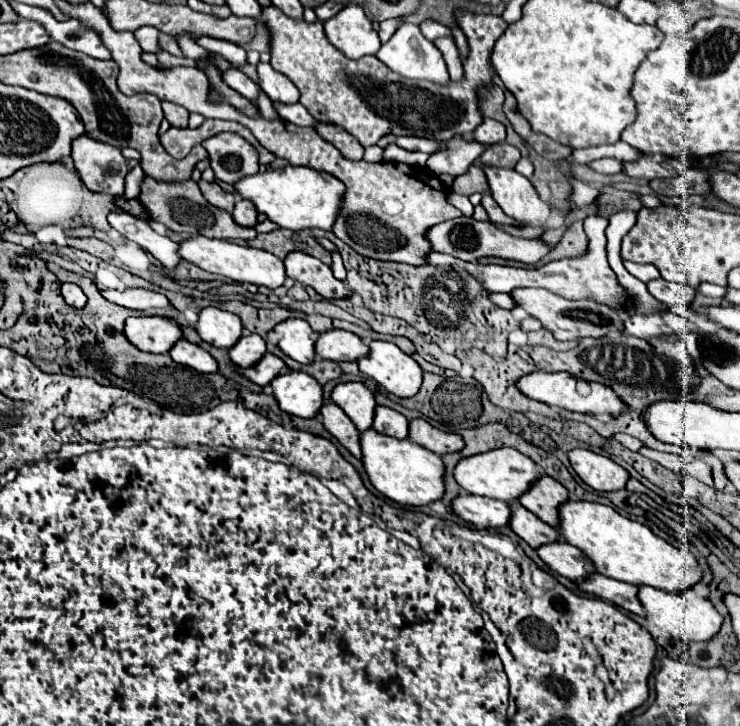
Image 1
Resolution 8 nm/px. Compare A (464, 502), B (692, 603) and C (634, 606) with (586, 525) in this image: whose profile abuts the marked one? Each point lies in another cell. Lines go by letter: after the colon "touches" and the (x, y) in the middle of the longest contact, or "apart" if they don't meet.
A: apart
B: touches (663, 590)
C: touches (616, 579)

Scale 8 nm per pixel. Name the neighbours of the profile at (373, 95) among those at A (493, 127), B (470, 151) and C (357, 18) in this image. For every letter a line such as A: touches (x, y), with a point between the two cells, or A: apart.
A: touches (476, 127)
B: touches (455, 136)
C: touches (341, 50)

